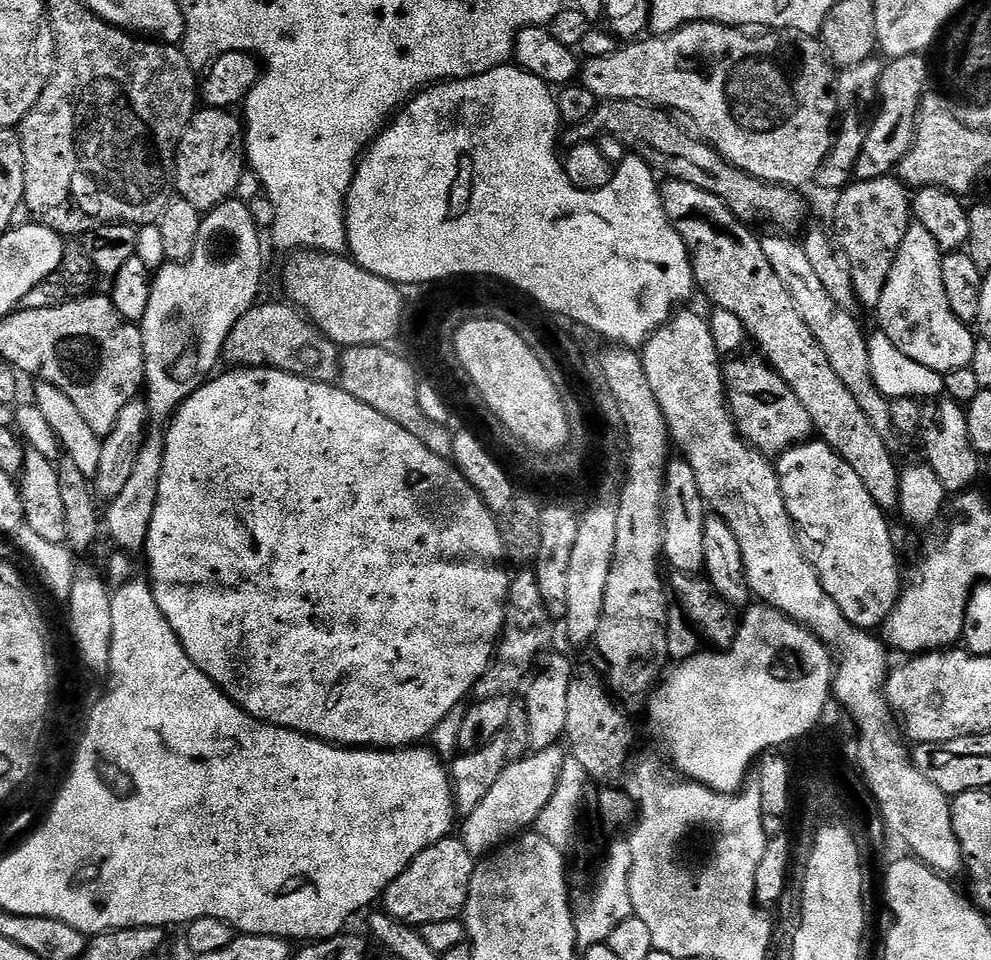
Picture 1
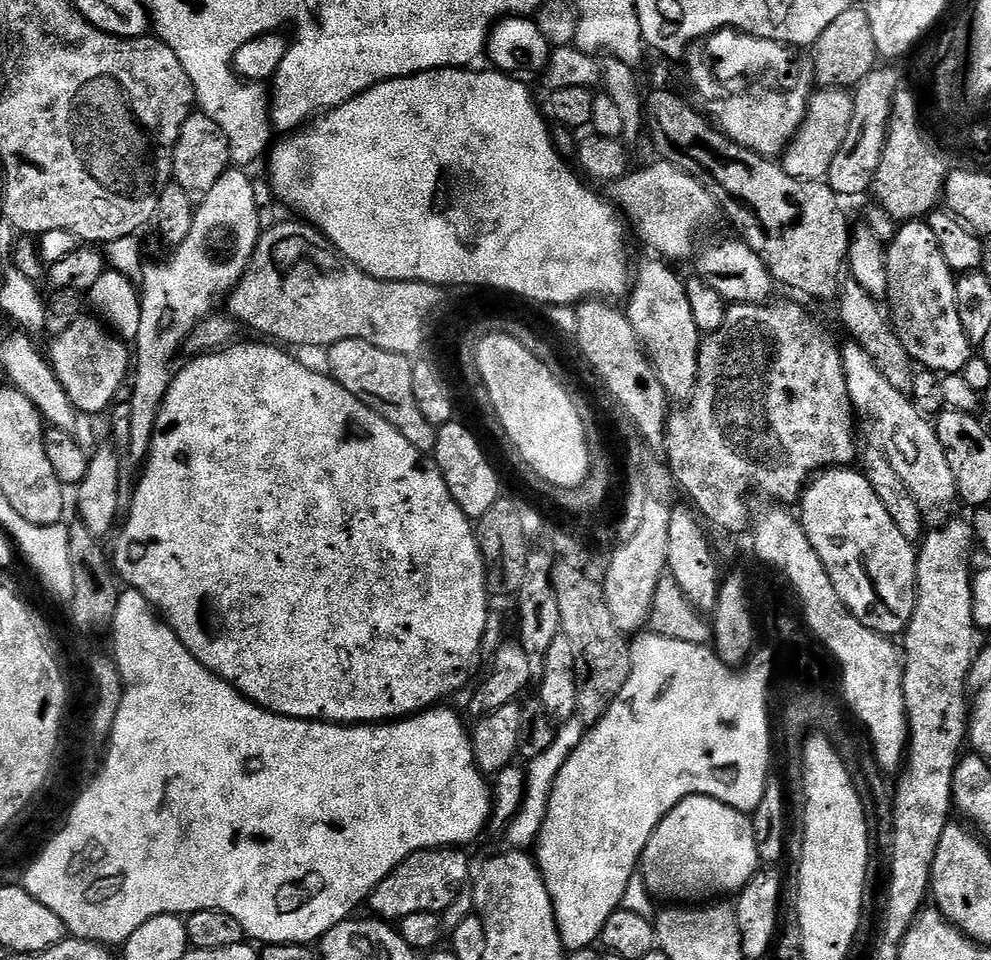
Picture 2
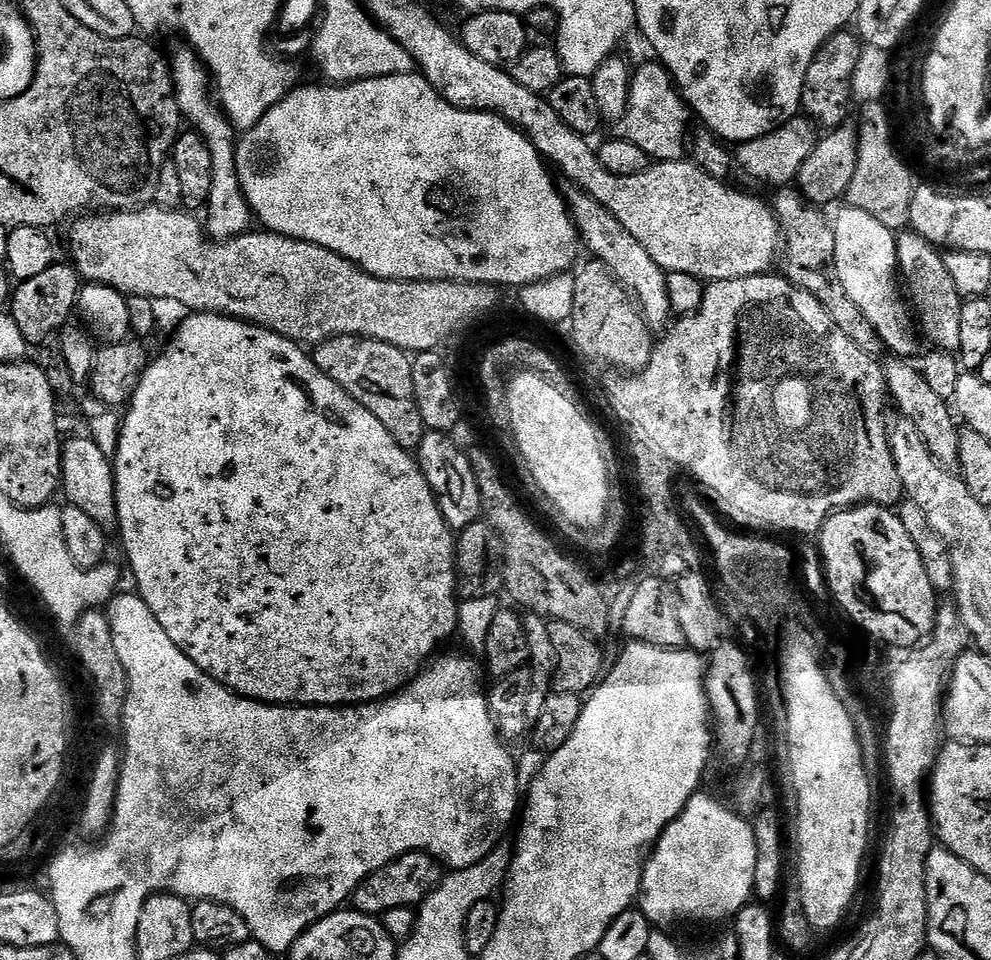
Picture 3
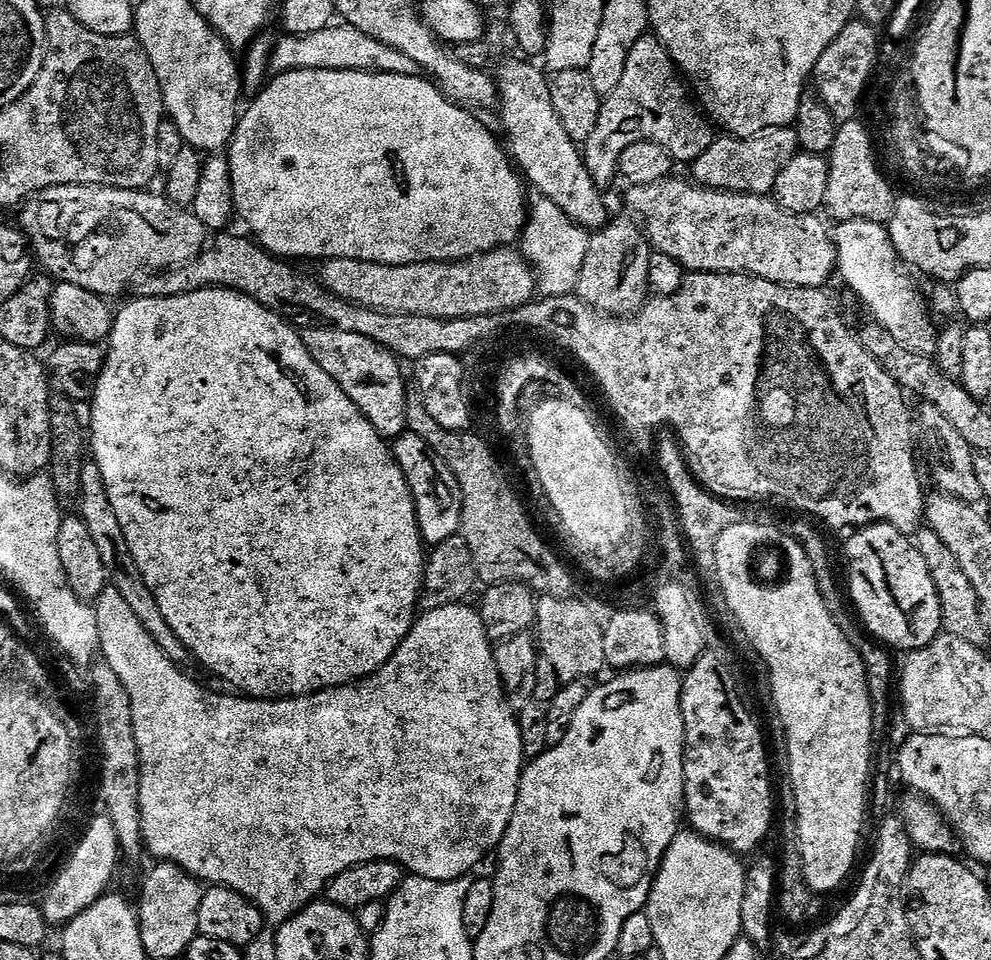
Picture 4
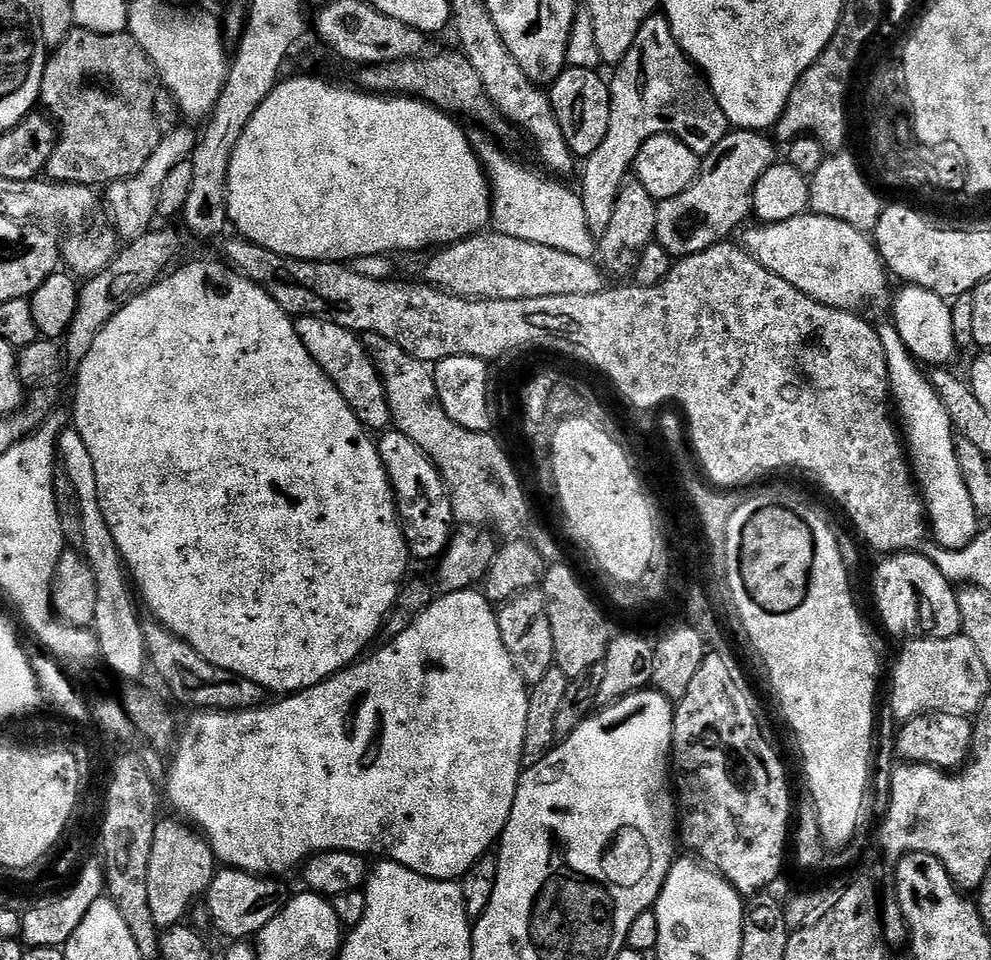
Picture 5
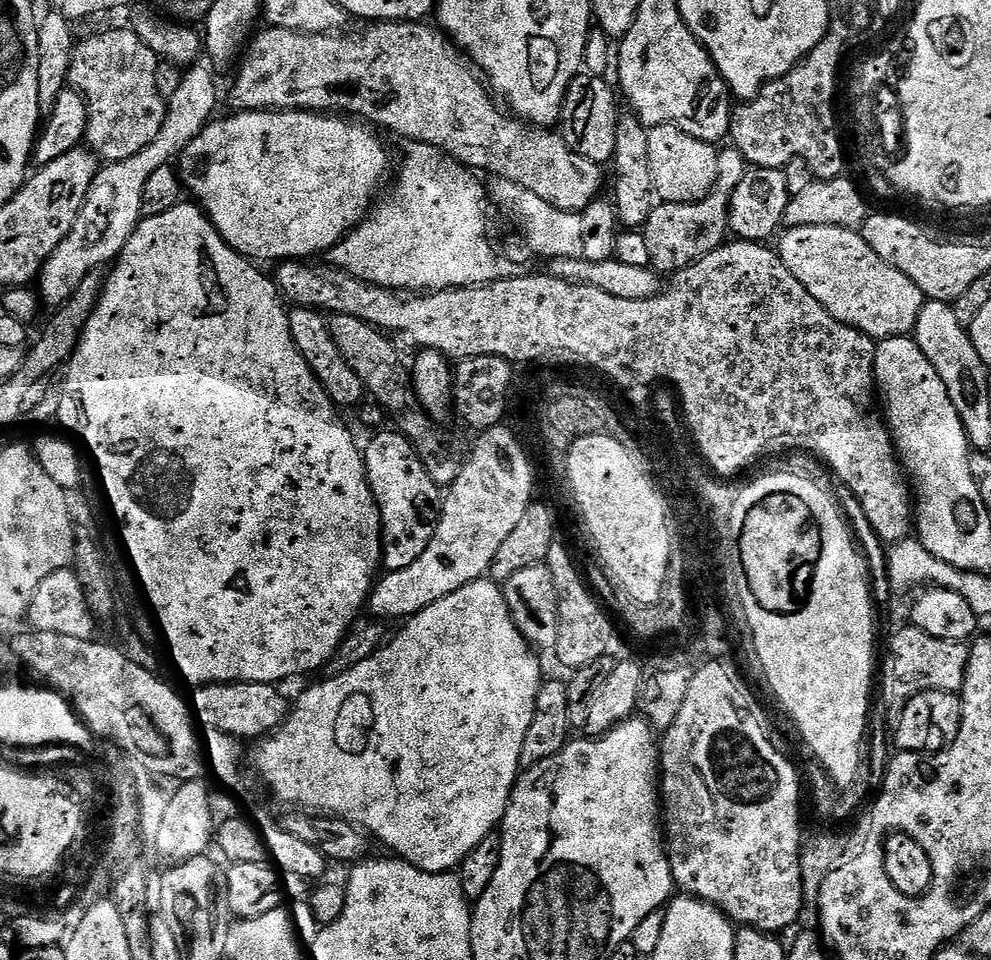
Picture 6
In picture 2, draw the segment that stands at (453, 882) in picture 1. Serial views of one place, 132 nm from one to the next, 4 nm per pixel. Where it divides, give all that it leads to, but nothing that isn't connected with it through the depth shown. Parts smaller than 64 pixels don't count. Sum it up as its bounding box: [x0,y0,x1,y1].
[366,848,468,922]

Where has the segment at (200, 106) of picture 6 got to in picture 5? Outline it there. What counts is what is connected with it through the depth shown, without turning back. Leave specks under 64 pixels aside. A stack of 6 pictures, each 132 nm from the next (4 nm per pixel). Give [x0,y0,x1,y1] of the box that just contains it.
[103,126,198,241]

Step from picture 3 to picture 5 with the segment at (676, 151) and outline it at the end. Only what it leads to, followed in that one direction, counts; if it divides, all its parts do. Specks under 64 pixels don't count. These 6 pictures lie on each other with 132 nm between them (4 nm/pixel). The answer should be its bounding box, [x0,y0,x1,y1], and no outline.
[578,14,730,238]

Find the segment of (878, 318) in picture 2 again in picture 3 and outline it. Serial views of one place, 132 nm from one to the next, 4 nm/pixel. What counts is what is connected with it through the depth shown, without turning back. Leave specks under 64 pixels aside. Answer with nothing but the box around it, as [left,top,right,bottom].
[882,358,959,470]

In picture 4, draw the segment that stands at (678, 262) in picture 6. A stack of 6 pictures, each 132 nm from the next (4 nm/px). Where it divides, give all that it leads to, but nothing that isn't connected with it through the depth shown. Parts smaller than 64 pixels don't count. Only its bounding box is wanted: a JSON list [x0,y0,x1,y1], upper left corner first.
[691,128,798,196]

